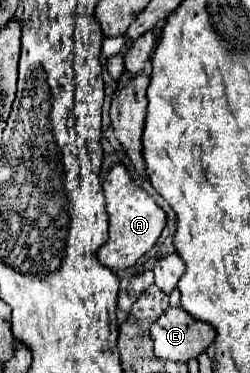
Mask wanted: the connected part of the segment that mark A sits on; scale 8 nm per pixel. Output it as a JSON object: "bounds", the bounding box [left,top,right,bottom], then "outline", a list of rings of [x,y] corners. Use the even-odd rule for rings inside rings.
{"bounds":[98,163,166,271],"outline":[[[120,163],[106,173],[102,181],[102,189],[106,197],[110,239],[106,245],[98,249],[98,261],[112,271],[120,271],[134,265],[158,241],[162,229],[166,227],[166,213],[156,205],[156,201],[142,187],[138,187],[132,181],[128,169]]]}

